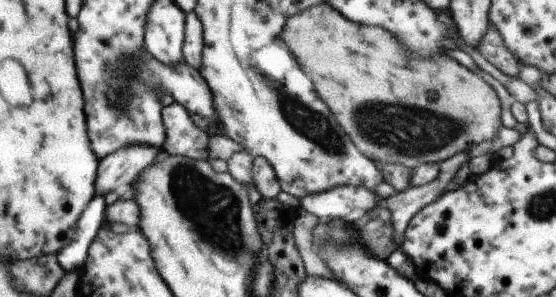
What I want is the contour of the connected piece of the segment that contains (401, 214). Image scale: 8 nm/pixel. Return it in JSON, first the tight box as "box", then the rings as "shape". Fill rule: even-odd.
{"box":[383,148,472,248],"shape":[[[470,148],[462,152],[456,152],[446,160],[437,162],[439,167],[439,175],[432,182],[423,185],[409,186],[403,191],[392,194],[383,200],[386,210],[390,212],[390,226],[392,226],[392,236],[394,236],[394,244],[400,248],[403,232],[410,218],[422,210],[424,206],[434,202],[438,196],[446,192],[447,184],[452,180],[458,168],[462,168],[462,164],[468,162],[472,154]]]}

